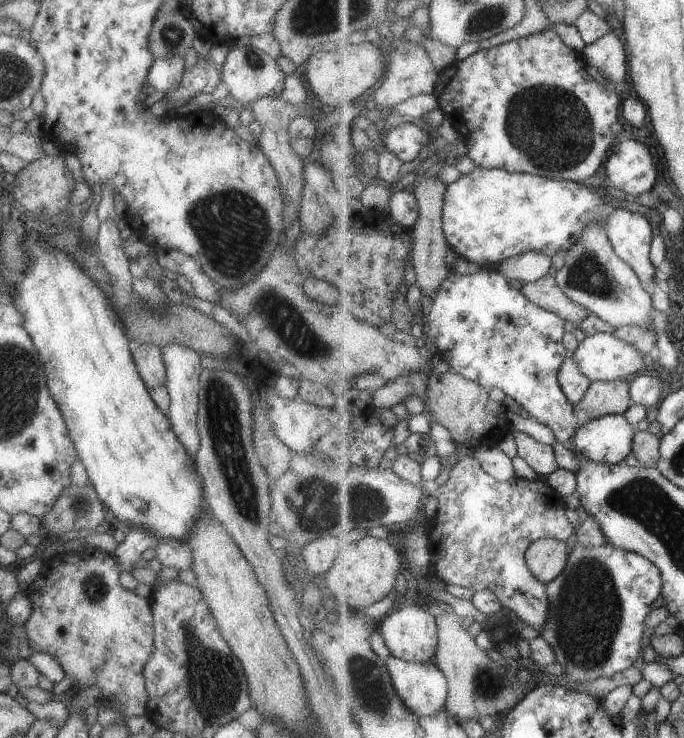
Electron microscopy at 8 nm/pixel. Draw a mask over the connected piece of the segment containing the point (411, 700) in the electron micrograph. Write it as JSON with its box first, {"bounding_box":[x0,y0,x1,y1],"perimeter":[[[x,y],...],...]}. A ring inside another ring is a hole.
{"bounding_box":[387,655,450,717],"perimeter":[[[388,655],[387,663],[410,711],[421,717],[436,717],[447,710],[450,682],[438,664],[411,663],[394,655]]]}

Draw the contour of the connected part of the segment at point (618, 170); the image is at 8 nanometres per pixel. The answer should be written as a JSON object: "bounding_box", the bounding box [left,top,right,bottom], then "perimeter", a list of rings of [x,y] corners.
{"bounding_box":[606,139,658,196],"perimeter":[[[620,139],[620,146],[606,163],[608,184],[620,194],[642,196],[658,182],[656,158],[646,142]]]}

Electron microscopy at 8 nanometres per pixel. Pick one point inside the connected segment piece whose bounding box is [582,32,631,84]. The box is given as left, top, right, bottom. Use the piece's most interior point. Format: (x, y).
(609, 54)

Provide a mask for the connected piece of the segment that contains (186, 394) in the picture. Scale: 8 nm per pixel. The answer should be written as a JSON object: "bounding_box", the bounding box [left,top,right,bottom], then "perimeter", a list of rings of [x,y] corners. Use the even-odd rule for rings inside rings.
{"bounding_box":[160,342,202,463],"perimeter":[[[169,342],[160,347],[163,354],[163,361],[167,374],[167,392],[171,398],[168,418],[171,422],[172,430],[184,446],[185,453],[188,454],[194,463],[200,446],[200,433],[197,425],[197,410],[199,407],[199,376],[202,372],[201,356],[191,348],[180,343]]]}

